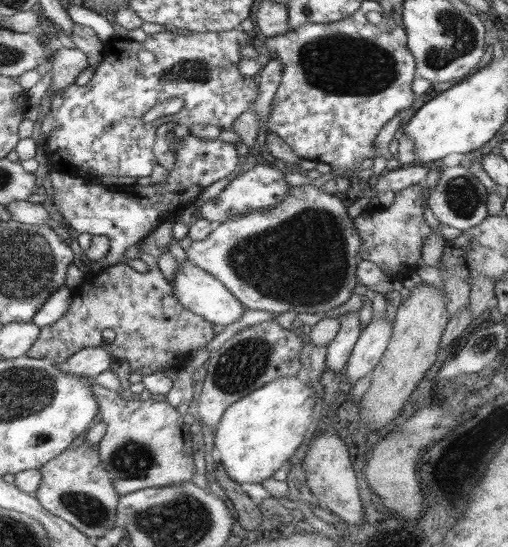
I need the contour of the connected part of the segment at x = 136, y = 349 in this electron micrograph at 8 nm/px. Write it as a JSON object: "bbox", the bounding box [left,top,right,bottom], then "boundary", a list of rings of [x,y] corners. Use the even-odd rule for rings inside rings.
{"bbox":[27,221,215,376],"boundary":[[[173,221],[160,223],[147,237],[150,239],[148,248],[141,251],[139,259],[147,263],[149,270],[140,273],[126,263],[119,263],[106,267],[101,272],[91,273],[83,282],[76,287],[69,309],[65,315],[51,325],[40,328],[40,337],[35,345],[28,351],[27,355],[34,358],[47,358],[55,364],[67,361],[76,351],[84,347],[104,347],[112,358],[126,359],[132,371],[142,376],[157,373],[183,365],[191,350],[203,348],[215,337],[213,324],[201,315],[185,309],[174,296],[170,282],[163,276],[159,266],[158,258],[162,253],[169,252],[169,244],[174,239],[171,226]],[[103,329],[115,331],[115,339],[107,344],[103,341]]]}

